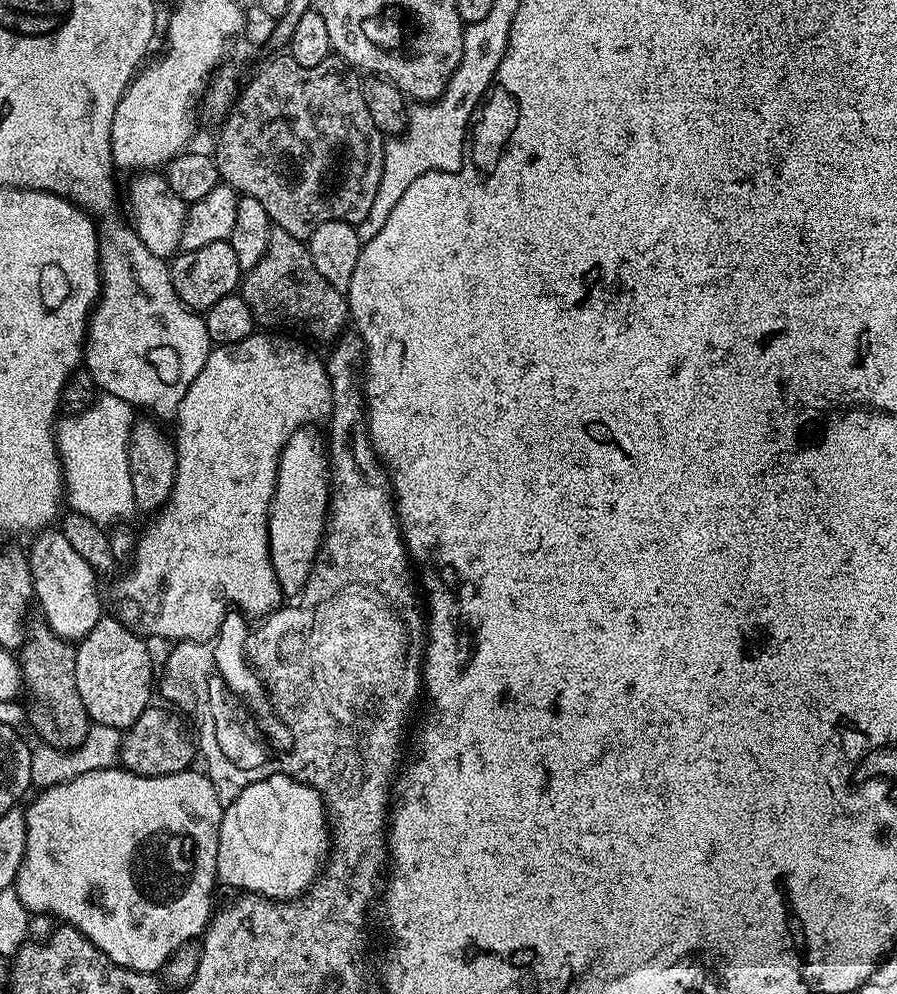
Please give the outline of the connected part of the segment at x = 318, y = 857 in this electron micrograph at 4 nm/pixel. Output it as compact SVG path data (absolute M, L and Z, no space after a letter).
M276 773L244 787L234 802L221 811L216 877L221 885L270 900L297 899L315 883L330 852L327 809L320 795L304 781Z

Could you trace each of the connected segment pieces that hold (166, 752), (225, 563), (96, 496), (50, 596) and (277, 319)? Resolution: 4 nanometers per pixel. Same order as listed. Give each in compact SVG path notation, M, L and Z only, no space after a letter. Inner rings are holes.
M149 706L123 733L120 744L119 763L127 771L139 776L169 776L179 772L187 772L193 767L192 759L197 759L198 748L188 737L184 724L172 712L164 708Z
M260 330L242 338L242 342L237 344L215 345L209 352L206 366L202 366L198 378L190 382L190 390L186 390L186 398L182 398L174 417L176 477L172 483L172 492L152 518L156 520L150 521L145 526L144 533L136 544L136 553L132 556L132 569L112 588L112 604L116 607L114 615L132 631L140 633L145 638L161 636L164 640L172 640L171 642L208 642L220 631L220 623L229 615L231 608L228 607L231 604L236 607L233 609L249 617L256 616L255 618L263 618L269 612L281 607L282 593L268 553L268 509L272 506L272 495L276 489L276 464L280 460L280 451L298 429L319 425L319 420L327 421L332 415L332 383L328 377L325 361L321 357L319 360L307 347L311 348L299 339Z
M104 394L99 398L100 401L97 399L89 403L83 410L73 411L76 412L73 416L65 420L63 417L54 431L56 452L60 456L60 467L64 469L67 507L90 518L90 522L109 526L115 520L124 520L136 512L134 482L130 482L128 461L128 439L134 423L134 408L117 396Z
M44 530L33 540L36 541L32 549L27 549L26 555L32 575L34 600L38 608L40 604L43 623L58 638L79 642L90 634L90 630L94 630L102 615L100 592L96 589L98 574L76 553L74 546L66 542L63 531Z
M273 227L266 254L262 254L258 266L243 273L238 292L261 329L279 330L308 342L317 340L325 346L331 345L350 320L345 293L334 290L334 286L314 270L307 243L278 227Z

